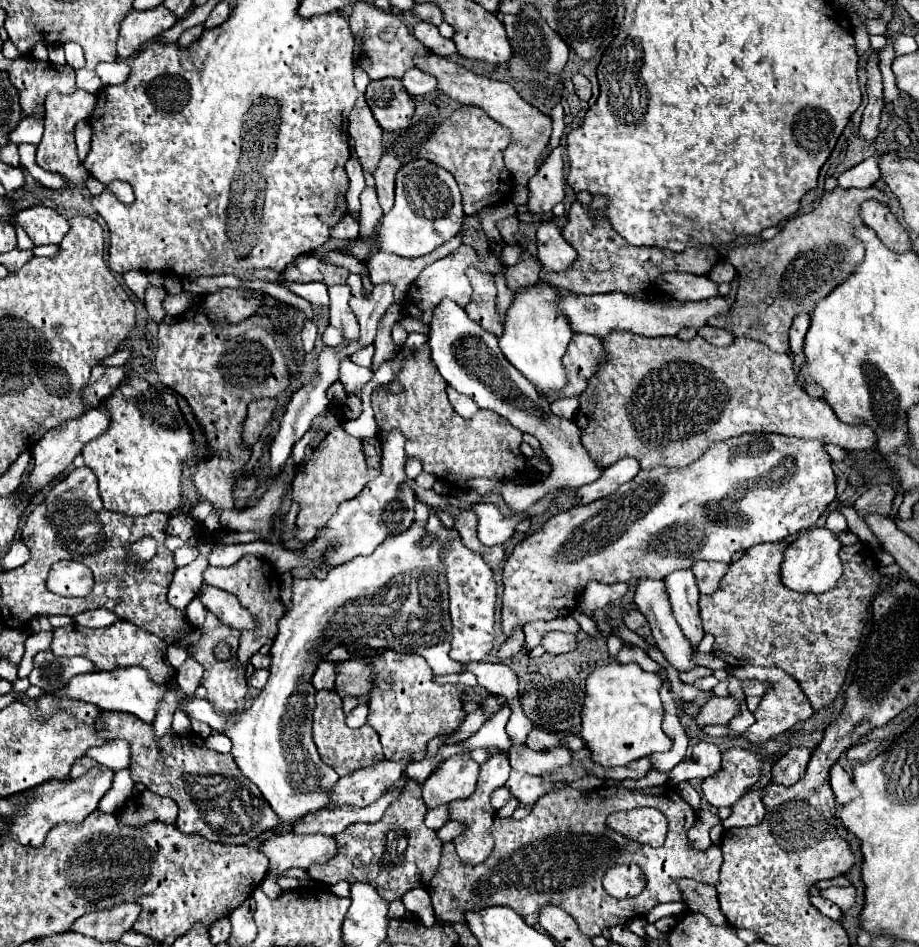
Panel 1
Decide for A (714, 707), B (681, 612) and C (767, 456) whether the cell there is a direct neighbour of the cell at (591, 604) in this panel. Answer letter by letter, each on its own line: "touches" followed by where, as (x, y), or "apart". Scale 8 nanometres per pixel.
A: apart
B: apart
C: touches (603, 582)

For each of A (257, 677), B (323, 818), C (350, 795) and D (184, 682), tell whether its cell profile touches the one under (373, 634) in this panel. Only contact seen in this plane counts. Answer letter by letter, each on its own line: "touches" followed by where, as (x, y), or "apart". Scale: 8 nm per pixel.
A: touches (267, 679)
B: touches (310, 812)
C: touches (332, 791)
D: touches (183, 692)

